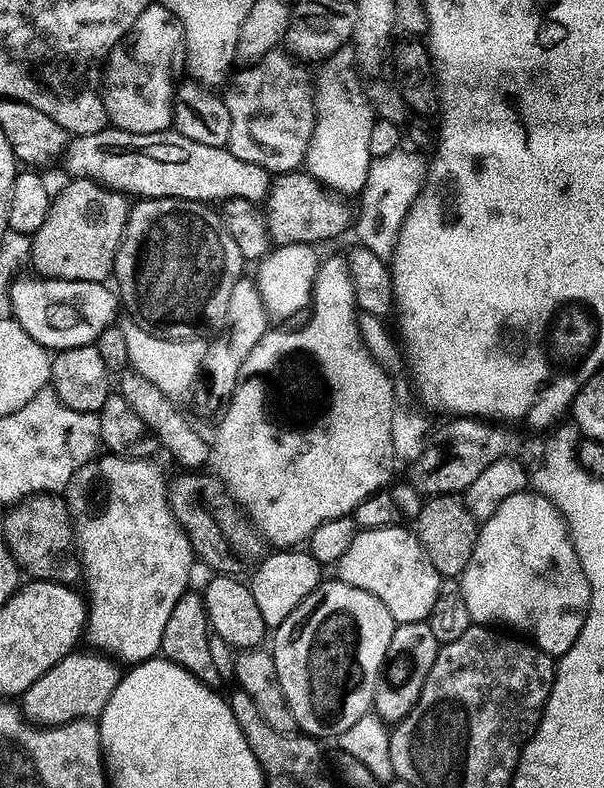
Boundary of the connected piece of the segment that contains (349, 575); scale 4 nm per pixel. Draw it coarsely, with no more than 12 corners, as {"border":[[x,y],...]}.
{"border":[[404,528],[361,531],[334,572],[397,625],[423,625],[442,595]]}

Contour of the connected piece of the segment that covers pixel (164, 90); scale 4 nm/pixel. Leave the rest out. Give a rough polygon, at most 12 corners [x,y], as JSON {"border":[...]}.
{"border":[[164,8],[137,18],[102,76],[107,123],[174,124],[184,33]]}

